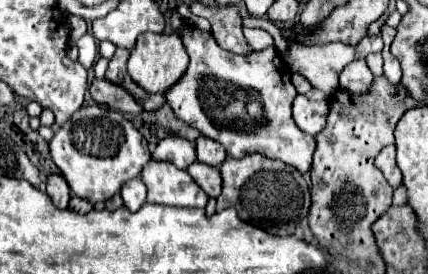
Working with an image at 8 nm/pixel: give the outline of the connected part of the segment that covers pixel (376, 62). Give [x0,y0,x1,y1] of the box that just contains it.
[367,53,383,77]

